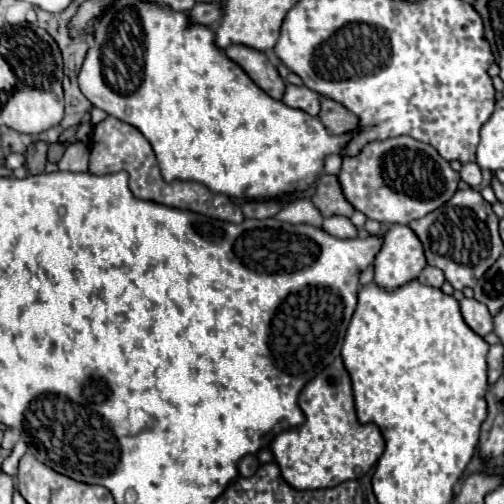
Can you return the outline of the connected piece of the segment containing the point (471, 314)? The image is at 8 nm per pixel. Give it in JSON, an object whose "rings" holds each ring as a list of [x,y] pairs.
{"rings":[[[464,298],[460,302],[460,312],[464,322],[478,334],[478,336],[486,336],[488,332],[492,332],[492,316],[488,314],[488,308],[480,302],[476,302],[474,298]]]}

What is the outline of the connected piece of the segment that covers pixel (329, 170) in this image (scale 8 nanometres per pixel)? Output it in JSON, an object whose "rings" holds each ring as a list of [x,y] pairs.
{"rings":[[[327,156],[324,160],[322,174],[337,175],[342,163],[341,156]]]}

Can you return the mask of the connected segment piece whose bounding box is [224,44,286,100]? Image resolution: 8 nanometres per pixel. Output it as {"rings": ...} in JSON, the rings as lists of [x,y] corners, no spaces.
{"rings":[[[240,44],[240,46],[228,46],[224,54],[230,60],[234,60],[268,96],[272,96],[274,100],[282,100],[286,92],[286,82],[282,80],[276,66],[268,60],[264,52]]]}

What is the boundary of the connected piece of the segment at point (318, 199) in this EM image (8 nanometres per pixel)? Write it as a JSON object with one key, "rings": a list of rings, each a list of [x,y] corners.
{"rings":[[[320,176],[318,178],[312,202],[324,218],[328,218],[328,216],[346,216],[346,218],[350,218],[354,214],[352,206],[346,202],[346,198],[340,190],[340,184],[336,182],[336,176]]]}

